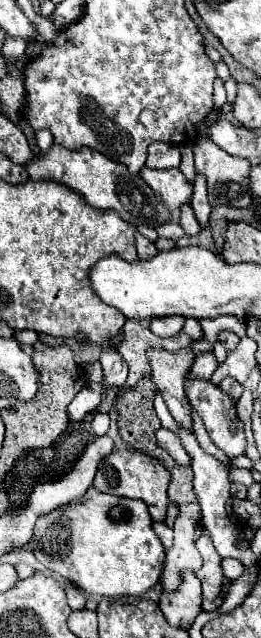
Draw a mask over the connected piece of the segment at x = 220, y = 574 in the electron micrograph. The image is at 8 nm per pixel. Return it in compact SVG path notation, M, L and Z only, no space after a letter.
M202 533L202 537L196 541L198 551L204 557L204 565L202 569L196 573L196 577L202 583L202 595L206 599L216 599L222 591L222 581L224 581L224 571L222 571L222 559L216 553L210 537L206 533Z

